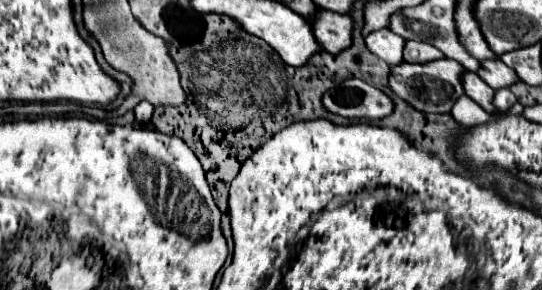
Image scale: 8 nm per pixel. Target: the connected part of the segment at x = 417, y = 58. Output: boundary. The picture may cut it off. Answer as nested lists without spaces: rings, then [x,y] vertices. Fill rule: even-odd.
[[[406,42],[404,46],[404,60],[406,62],[428,62],[428,60],[434,60],[434,58],[442,58],[444,54],[430,46],[430,44],[424,44],[424,42]]]

